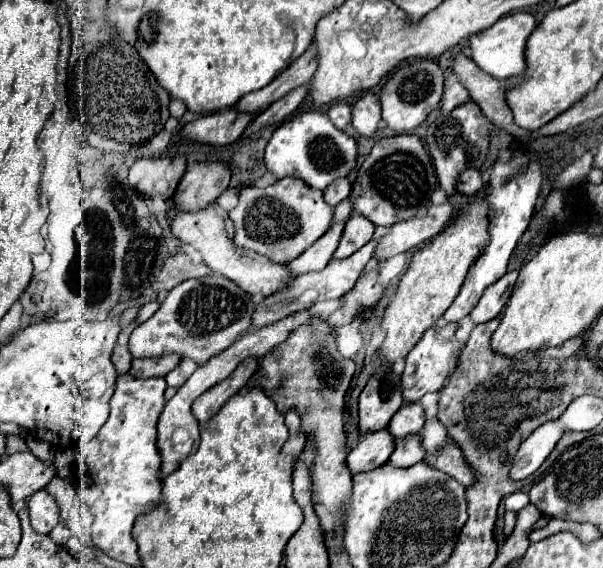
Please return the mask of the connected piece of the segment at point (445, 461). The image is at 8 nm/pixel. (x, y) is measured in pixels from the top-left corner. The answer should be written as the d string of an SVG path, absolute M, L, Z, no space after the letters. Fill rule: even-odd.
M451 442L445 444L435 456L429 458L429 464L437 470L443 470L463 486L469 486L471 482L475 482L475 474L463 460L463 452L459 450L457 444L451 444Z

